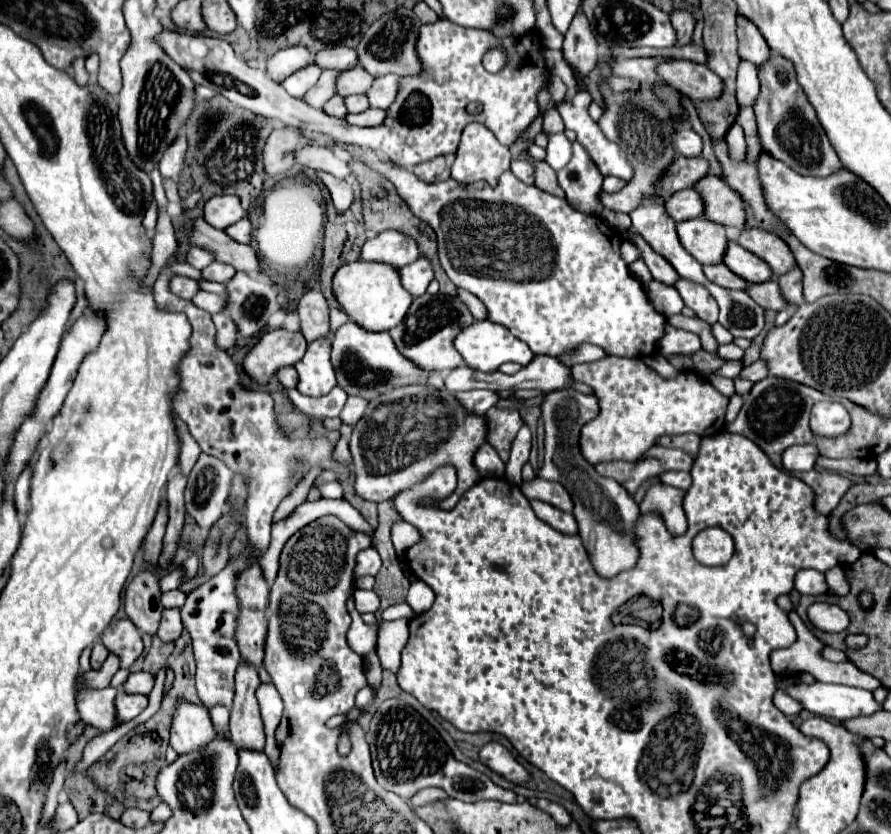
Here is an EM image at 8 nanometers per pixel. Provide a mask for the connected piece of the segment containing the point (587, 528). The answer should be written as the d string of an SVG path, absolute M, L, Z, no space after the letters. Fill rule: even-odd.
M564 388L562 392L546 394L542 406L542 418L546 426L546 456L538 476L544 480L560 482L570 492L574 500L574 516L580 528L580 538L598 576L612 578L618 576L622 570L634 568L638 560L634 536L634 526L640 518L638 504L616 480L598 476L594 466L590 466L582 458L578 448L580 428L600 414L598 400L578 390Z

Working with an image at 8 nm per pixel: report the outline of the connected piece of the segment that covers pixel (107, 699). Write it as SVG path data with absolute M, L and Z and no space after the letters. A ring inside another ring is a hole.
M78 676L76 680L76 708L84 724L90 724L98 730L110 730L116 726L114 714L114 696L116 688L86 688L82 690L78 684L84 680Z

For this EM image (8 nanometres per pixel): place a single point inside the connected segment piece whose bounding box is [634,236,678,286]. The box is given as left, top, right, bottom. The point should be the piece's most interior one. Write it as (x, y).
(662, 271)

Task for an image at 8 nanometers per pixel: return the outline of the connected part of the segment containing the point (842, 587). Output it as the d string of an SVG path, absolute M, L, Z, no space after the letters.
M840 566L828 570L824 576L826 576L826 582L828 582L828 586L830 586L830 590L832 590L834 594L844 596L844 594L850 592L850 586L848 586L848 582L846 582L846 578L844 578L844 570L842 570Z

